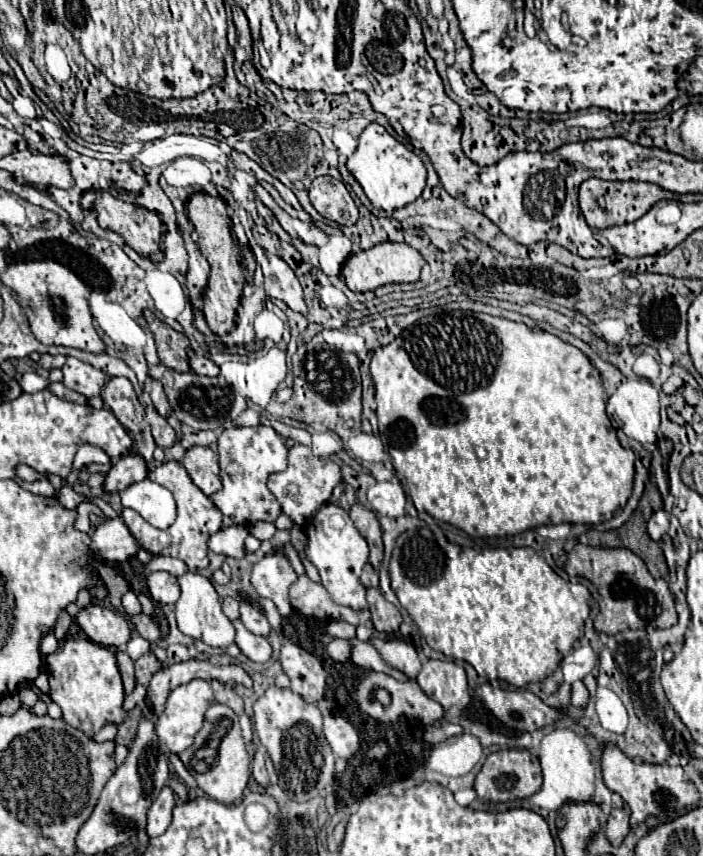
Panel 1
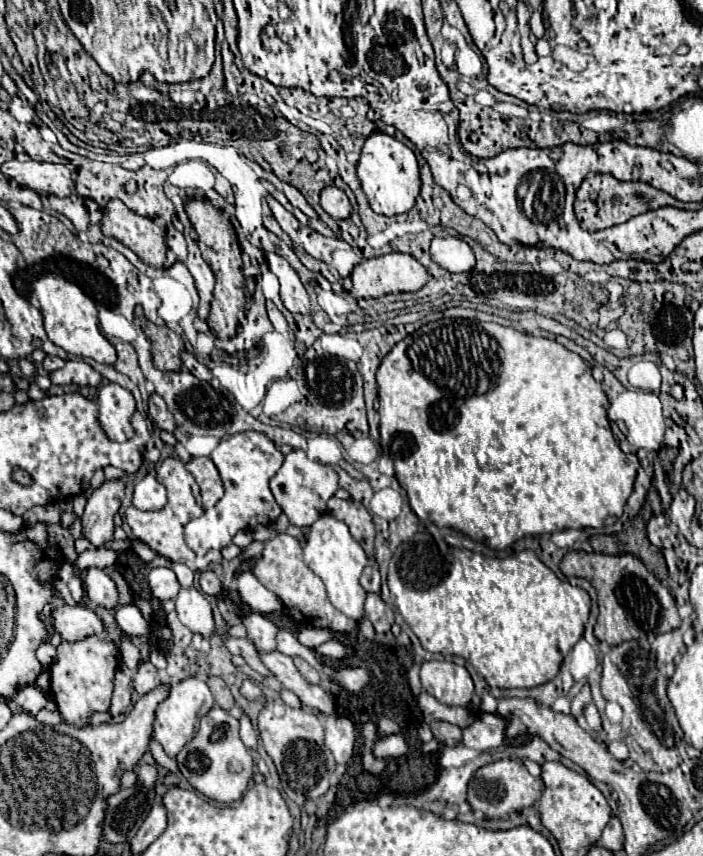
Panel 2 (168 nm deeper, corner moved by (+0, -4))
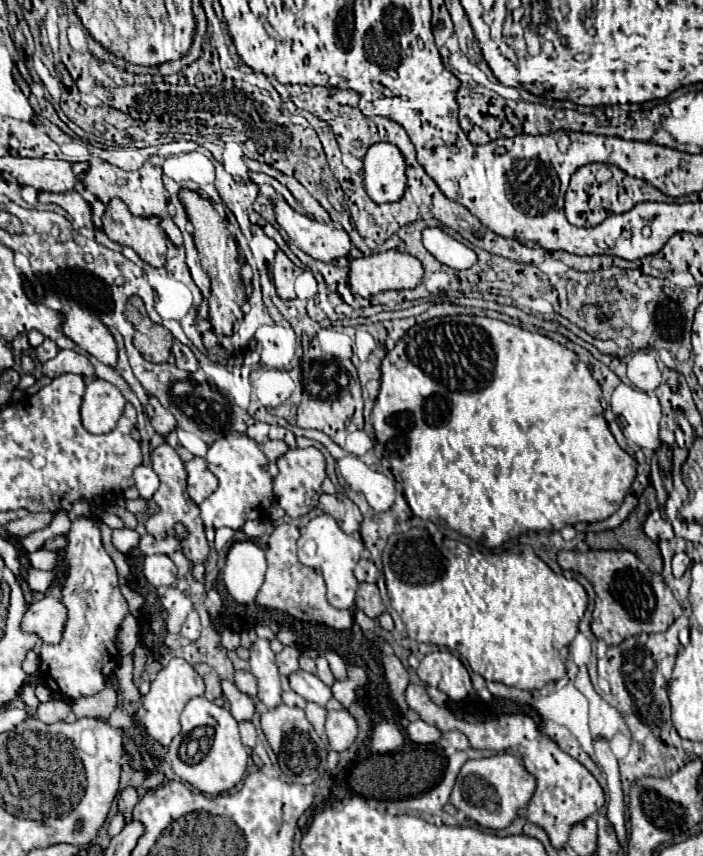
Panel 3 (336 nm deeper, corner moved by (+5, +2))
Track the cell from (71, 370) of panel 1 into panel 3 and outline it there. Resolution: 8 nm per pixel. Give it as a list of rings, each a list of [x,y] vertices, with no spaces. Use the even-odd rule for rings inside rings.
[[[60,351],[54,359],[50,359],[42,365],[42,371],[50,379],[60,377],[64,373],[76,373],[76,375],[82,375],[82,377],[94,375],[94,367],[88,361],[88,357],[82,355],[82,353],[76,353],[76,351]]]

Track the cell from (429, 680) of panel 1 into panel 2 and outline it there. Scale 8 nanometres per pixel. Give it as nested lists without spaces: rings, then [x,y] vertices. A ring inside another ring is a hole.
[[[425,661],[421,665],[421,687],[445,705],[469,705],[473,681],[465,667],[453,661]]]

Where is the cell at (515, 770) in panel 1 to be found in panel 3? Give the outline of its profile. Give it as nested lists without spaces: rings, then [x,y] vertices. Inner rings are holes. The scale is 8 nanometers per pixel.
[[[502,753],[488,759],[466,761],[464,767],[460,769],[450,801],[456,809],[464,811],[468,819],[480,823],[482,827],[504,829],[514,821],[518,809],[528,805],[534,791],[536,791],[536,777],[526,771],[526,767],[518,757],[514,757],[512,753]]]

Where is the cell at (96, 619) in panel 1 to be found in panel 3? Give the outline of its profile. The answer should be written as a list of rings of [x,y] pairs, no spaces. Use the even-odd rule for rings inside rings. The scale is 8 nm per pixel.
[[[52,595],[34,601],[22,619],[22,629],[40,635],[44,643],[58,643],[62,639],[64,625],[66,625],[66,607],[58,597]]]

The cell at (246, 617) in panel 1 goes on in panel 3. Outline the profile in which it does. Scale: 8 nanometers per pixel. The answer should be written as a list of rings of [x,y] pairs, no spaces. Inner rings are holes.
[[[258,637],[250,647],[250,667],[252,675],[258,679],[258,699],[268,707],[276,707],[282,703],[280,699],[280,673],[274,663],[274,651],[270,649],[270,641]]]

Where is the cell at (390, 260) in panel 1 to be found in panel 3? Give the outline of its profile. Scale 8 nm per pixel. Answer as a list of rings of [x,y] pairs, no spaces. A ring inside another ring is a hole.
[[[384,251],[350,263],[350,287],[360,297],[388,289],[414,289],[422,281],[422,263],[400,251]]]

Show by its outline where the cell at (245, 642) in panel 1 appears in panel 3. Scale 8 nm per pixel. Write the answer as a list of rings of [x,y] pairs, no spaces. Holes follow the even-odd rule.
[[[298,669],[298,673],[292,673],[288,677],[292,691],[296,691],[300,697],[304,697],[306,701],[314,701],[318,705],[326,705],[326,701],[332,697],[332,691],[312,673],[306,673],[302,669]]]

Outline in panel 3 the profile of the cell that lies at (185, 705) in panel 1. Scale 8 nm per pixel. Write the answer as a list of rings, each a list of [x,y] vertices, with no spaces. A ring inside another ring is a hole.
[[[172,659],[166,667],[160,669],[158,677],[152,681],[148,695],[144,697],[144,711],[140,713],[140,721],[160,745],[168,747],[170,741],[180,733],[180,713],[186,707],[186,703],[194,697],[204,695],[204,681],[202,677],[194,671],[190,663],[184,659]]]

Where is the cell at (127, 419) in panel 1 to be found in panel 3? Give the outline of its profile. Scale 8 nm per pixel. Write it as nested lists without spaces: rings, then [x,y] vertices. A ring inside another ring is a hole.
[[[94,379],[86,385],[80,411],[82,423],[94,435],[110,433],[114,431],[114,425],[118,425],[118,417],[122,417],[124,407],[126,399],[122,397],[118,387],[110,385],[108,381]]]

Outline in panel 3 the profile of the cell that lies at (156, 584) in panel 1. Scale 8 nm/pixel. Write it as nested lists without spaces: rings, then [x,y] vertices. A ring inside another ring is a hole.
[[[150,555],[144,559],[144,575],[154,587],[170,587],[176,583],[176,565],[168,555]]]

